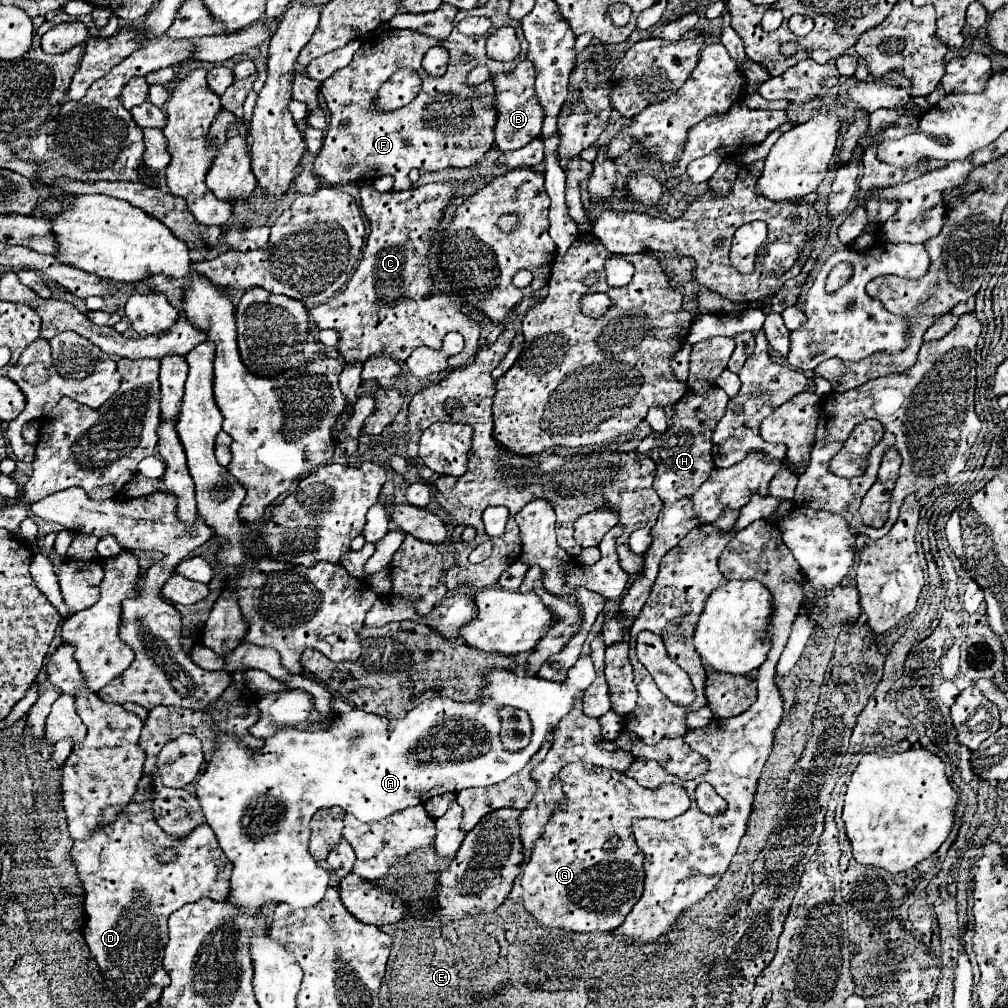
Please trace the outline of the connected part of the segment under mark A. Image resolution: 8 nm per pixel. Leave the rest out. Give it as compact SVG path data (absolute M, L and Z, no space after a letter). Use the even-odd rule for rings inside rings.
M590 656L578 658L570 668L566 682L550 682L538 676L516 676L513 671L493 668L487 672L488 683L484 696L474 702L456 702L450 698L432 698L418 704L406 718L388 720L362 710L338 714L330 730L308 732L294 726L280 728L274 736L264 740L258 752L250 750L234 734L218 734L218 744L206 772L196 782L196 796L206 816L206 822L214 830L220 848L232 862L232 904L256 916L264 906L285 902L294 908L311 907L326 894L328 870L320 868L308 852L310 820L320 808L341 807L344 812L356 816L360 822L378 822L394 812L424 804L432 796L446 792L460 792L474 786L492 786L512 774L520 772L528 760L540 750L546 734L554 728L574 706L574 698L596 678ZM510 706L520 708L530 716L532 740L518 752L508 752L500 742L500 718L498 710Z

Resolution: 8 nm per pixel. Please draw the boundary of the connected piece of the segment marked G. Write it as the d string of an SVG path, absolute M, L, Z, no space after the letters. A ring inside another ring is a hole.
M568 764L560 772L560 782L564 790L562 808L558 808L550 816L520 876L520 884L524 890L522 894L524 908L532 910L530 914L536 918L536 922L548 928L564 928L564 930L594 932L594 934L616 930L626 920L634 904L640 900L644 884L644 864L642 864L644 858L640 848L636 846L632 834L632 822L640 818L662 818L662 820L676 818L690 808L690 798L680 784L662 784L660 788L650 790L642 788L636 780L628 778L626 774L592 764ZM598 872L612 874L612 882L598 884Z

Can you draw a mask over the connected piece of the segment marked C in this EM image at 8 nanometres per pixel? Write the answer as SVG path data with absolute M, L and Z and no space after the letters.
M454 180L430 182L406 192L378 192L374 186L360 188L360 206L370 222L362 262L342 292L308 312L318 328L332 328L342 334L338 350L348 364L368 360L380 352L406 360L418 346L440 350L442 338L448 332L460 332L466 340L464 350L448 358L450 366L466 366L474 360L480 346L480 320L466 316L458 304L432 282L428 270L432 240L438 232L444 208L450 206L454 196Z

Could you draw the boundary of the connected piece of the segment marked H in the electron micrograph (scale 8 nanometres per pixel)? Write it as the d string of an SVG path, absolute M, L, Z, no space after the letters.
M712 386L704 394L694 394L686 392L678 404L674 404L674 416L670 420L670 426L666 432L658 434L654 440L654 446L650 450L650 458L658 464L656 466L656 478L654 478L654 490L664 502L662 512L658 514L658 522L652 528L652 546L644 554L644 570L642 574L636 576L634 584L626 590L620 602L620 614L626 616L626 626L632 624L632 620L638 616L642 610L642 604L648 600L648 592L656 580L658 574L658 564L660 558L672 550L694 526L698 526L698 514L692 506L692 496L694 492L702 486L702 482L708 480L710 472L714 470L714 460L712 460L712 432L720 418L726 412L728 396L722 388Z

